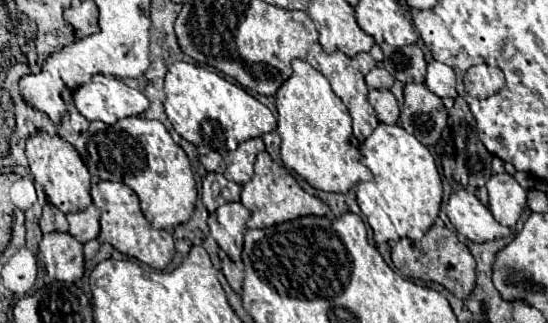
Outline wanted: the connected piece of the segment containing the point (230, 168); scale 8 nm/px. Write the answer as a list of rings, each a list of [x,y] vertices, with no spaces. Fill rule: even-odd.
[[[247,139],[243,141],[235,151],[227,153],[227,171],[225,177],[229,181],[235,181],[239,185],[251,181],[253,177],[253,163],[259,151],[265,151],[263,141],[257,139]]]

